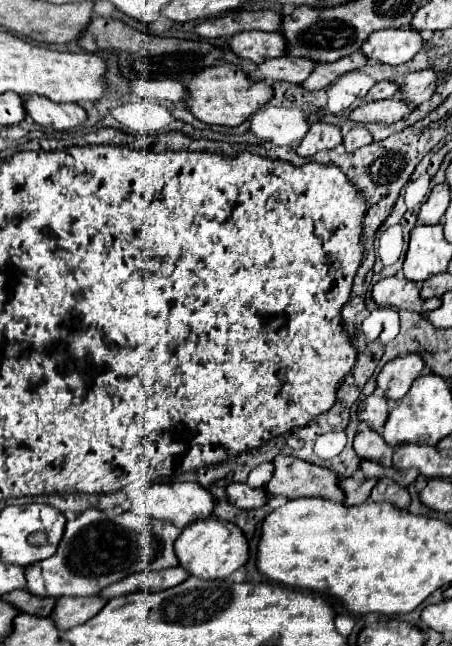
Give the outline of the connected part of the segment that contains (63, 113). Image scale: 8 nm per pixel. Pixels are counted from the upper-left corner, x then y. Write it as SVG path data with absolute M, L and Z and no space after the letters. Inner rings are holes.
M27 96L23 108L35 124L55 130L69 130L87 118L79 104L51 104L51 100L43 100L43 96Z

